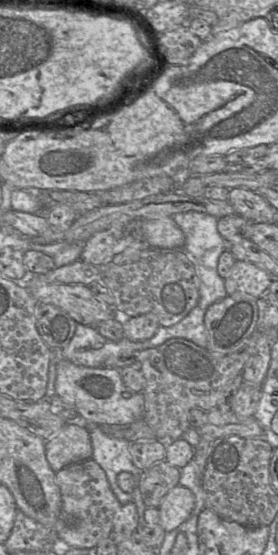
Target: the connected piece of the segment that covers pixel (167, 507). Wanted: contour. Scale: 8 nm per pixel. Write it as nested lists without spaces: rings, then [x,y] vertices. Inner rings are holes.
[[[175,486],[165,495],[158,506],[158,525],[165,532],[176,529],[191,516],[194,504],[194,495],[188,488]]]

